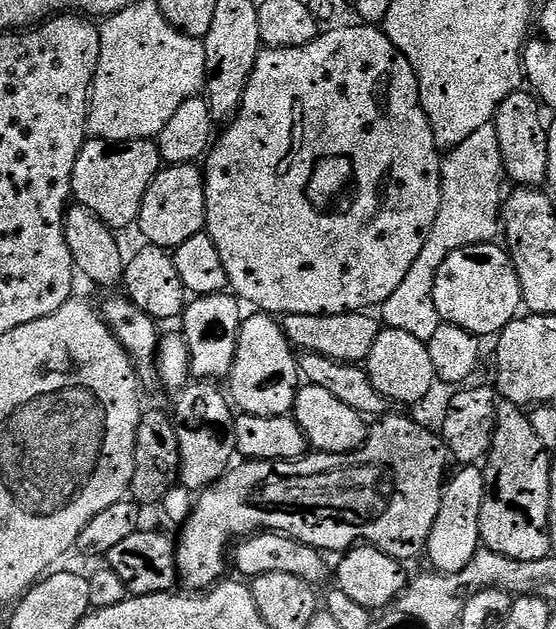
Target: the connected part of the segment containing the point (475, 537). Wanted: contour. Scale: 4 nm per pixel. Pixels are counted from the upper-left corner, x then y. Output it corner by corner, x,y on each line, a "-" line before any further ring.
464,467
456,478
447,482
442,503
438,511
438,519
430,531
426,558
433,570
438,573
457,573
474,559
481,549
480,516
484,502
484,469
480,467

